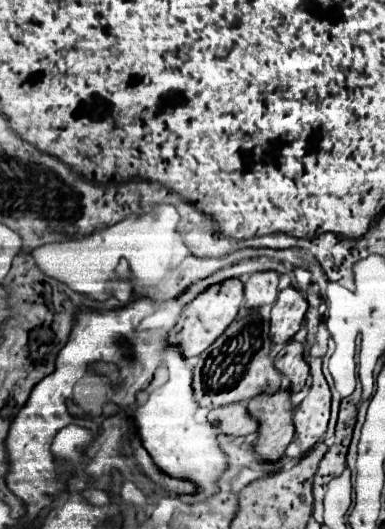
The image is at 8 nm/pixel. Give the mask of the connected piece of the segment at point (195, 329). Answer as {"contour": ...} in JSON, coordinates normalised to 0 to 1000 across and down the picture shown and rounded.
{"contour":[[[618,524],[545,539],[519,558],[509,558],[504,569],[494,569],[483,577],[462,611],[442,626],[442,648],[468,652],[478,675],[499,675],[499,671],[525,667],[540,652],[551,652],[566,641],[566,633],[582,626],[582,618],[592,618],[592,611],[603,611],[603,603],[618,595],[629,565],[634,565],[634,539]]]}

